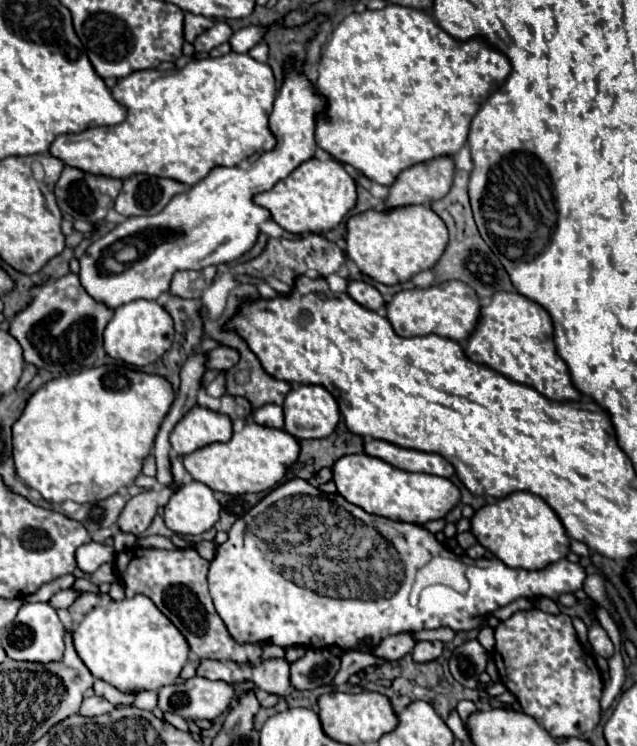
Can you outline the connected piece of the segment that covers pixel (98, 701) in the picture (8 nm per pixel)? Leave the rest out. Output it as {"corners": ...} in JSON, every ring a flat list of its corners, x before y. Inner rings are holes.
{"corners":[[91,696,91,698,85,698,85,700,83,700,79,714,81,714,81,716,101,716,101,714,109,714,113,708,115,708,115,706,113,706,111,702,107,702,105,698]]}

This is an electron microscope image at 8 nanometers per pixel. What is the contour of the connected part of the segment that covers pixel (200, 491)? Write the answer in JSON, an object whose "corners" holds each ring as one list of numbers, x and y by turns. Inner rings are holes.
{"corners":[[201,482,183,484,163,508,165,526,175,534,201,534,219,520,219,502]]}

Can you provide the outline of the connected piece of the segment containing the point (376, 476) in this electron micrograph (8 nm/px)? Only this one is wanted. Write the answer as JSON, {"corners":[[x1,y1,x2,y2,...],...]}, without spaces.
{"corners":[[367,454,343,456,331,470,337,492,347,502,363,508,369,514,379,514,391,520,425,524,429,520,443,518,453,506,459,504,459,488,451,480,425,472,405,472]]}

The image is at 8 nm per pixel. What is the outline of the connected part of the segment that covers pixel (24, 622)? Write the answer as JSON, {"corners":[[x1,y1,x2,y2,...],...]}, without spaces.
{"corners":[[23,604,11,624,1,630,1,646,11,660,19,662,39,662,49,664,57,662,63,656,63,636,65,628,49,604]]}

